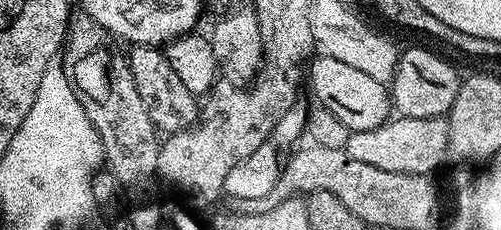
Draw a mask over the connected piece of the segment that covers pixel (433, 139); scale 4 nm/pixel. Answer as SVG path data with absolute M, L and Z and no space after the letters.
M395 116L384 124L372 127L368 131L351 132L345 151L352 159L360 159L360 163L368 163L372 167L380 167L380 171L400 171L420 175L433 174L443 164L448 143L448 127L441 117L428 119L412 119Z

